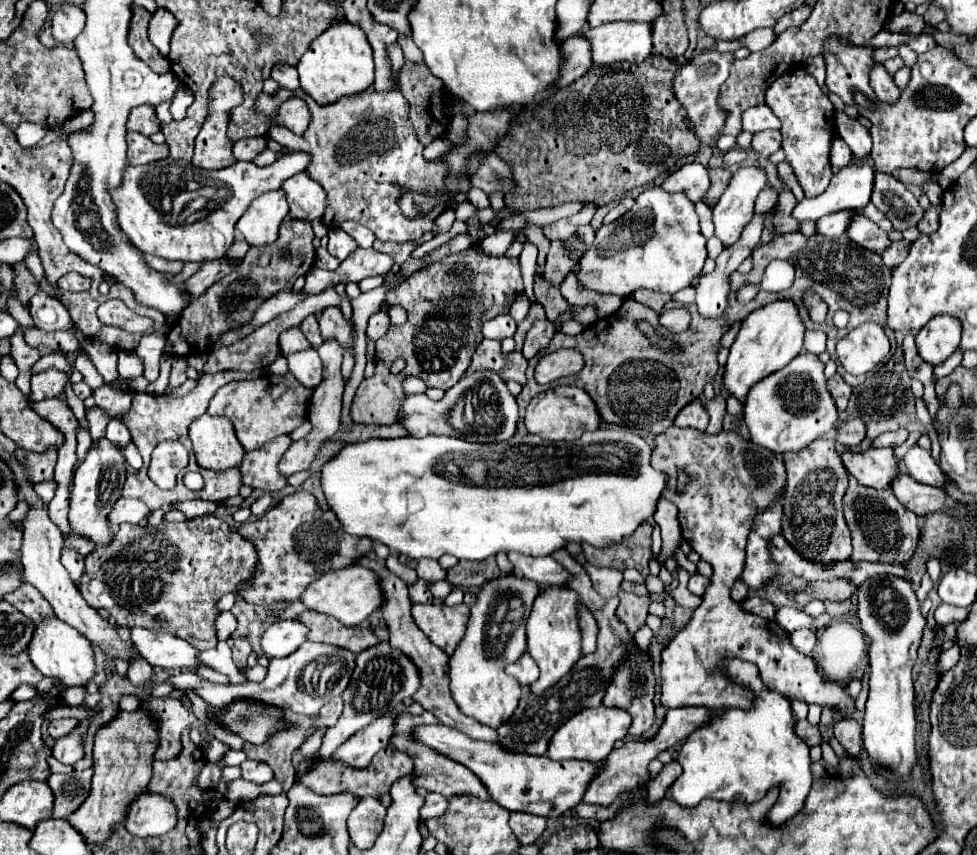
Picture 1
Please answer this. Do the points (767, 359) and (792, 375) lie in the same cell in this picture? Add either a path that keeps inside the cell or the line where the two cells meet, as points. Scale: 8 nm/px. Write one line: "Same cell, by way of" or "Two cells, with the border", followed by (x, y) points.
Two cells, with the border (757, 386), (759, 382), (762, 382), (762, 379), (769, 378), (776, 371), (781, 371), (784, 367), (787, 367), (788, 363), (803, 351)

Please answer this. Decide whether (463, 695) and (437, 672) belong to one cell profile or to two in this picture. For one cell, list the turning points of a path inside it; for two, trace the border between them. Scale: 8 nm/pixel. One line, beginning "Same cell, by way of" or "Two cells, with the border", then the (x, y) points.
Two cells, with the border (449, 656), (449, 686), (452, 697), (458, 704), (460, 711), (464, 715), (476, 719), (482, 725), (487, 725), (496, 730)

